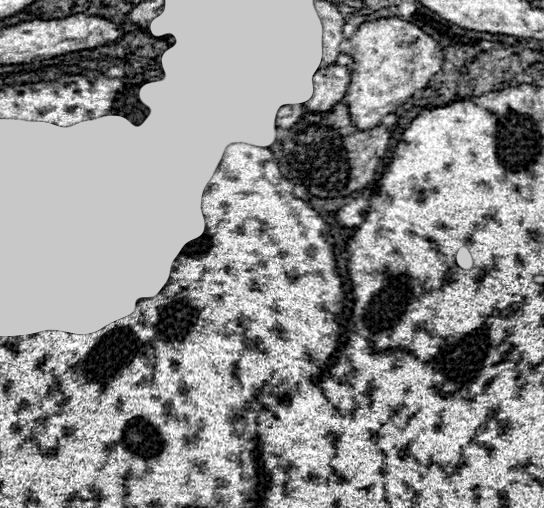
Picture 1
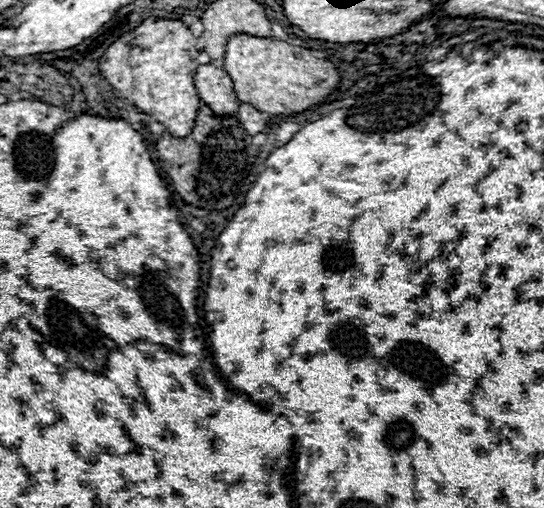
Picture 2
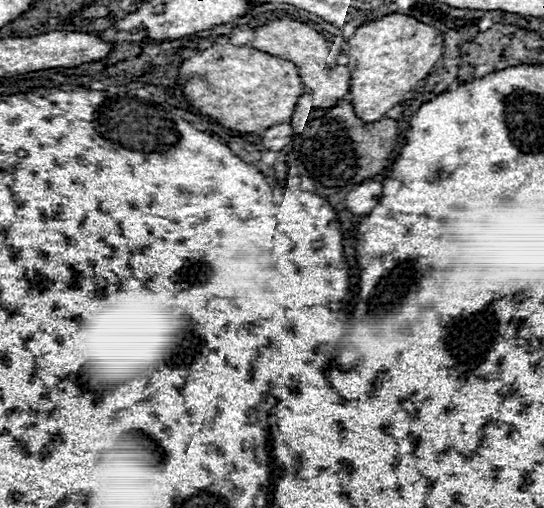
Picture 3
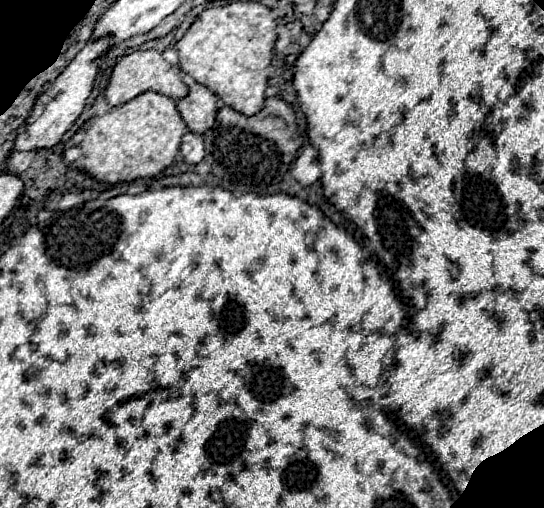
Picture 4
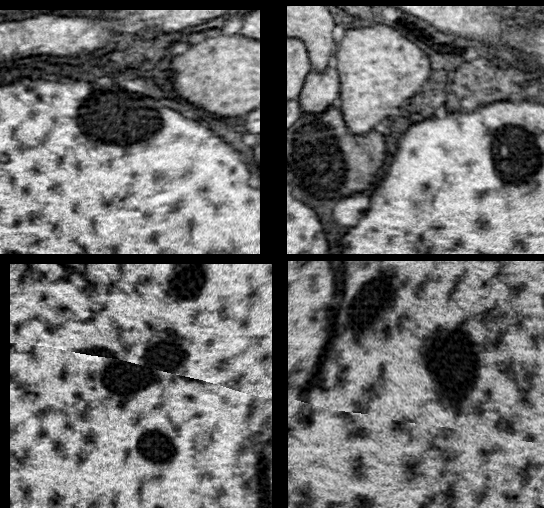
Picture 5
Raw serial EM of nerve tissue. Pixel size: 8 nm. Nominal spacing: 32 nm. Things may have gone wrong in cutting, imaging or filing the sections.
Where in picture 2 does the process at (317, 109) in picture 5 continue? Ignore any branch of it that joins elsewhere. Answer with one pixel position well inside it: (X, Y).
(212, 84)

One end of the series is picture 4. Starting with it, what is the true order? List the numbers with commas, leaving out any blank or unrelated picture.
4, 5, 3, 1, 2

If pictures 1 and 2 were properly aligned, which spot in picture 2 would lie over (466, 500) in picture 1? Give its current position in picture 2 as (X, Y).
(69, 486)

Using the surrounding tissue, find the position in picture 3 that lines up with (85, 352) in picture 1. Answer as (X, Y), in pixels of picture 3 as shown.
(77, 367)

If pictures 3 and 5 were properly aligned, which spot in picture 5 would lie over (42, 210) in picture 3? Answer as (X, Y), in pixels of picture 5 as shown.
(17, 217)

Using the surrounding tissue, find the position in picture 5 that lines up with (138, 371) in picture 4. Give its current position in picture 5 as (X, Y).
(61, 248)

